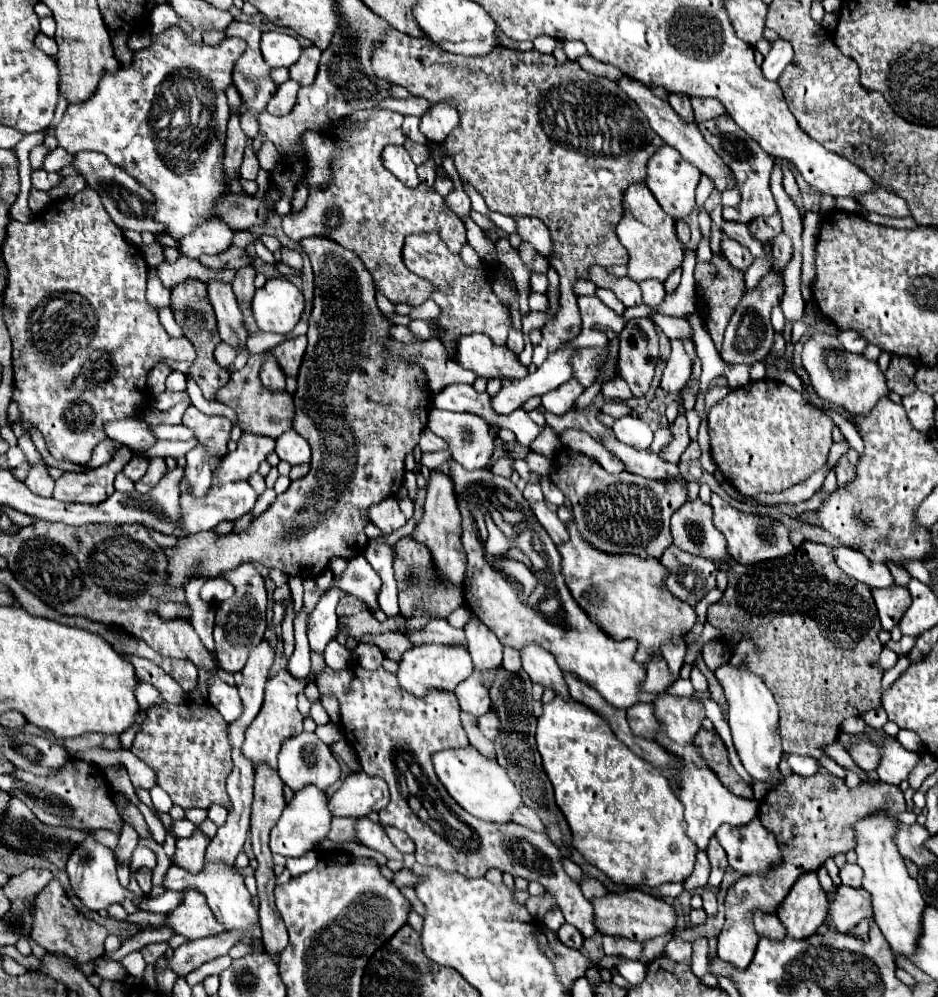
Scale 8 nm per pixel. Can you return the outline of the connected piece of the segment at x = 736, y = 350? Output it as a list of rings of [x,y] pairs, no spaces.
[[[768,272],[766,276],[760,278],[758,286],[750,292],[744,292],[740,304],[736,306],[736,312],[726,328],[722,348],[720,348],[720,358],[726,364],[754,364],[768,356],[772,344],[774,344],[774,328],[770,324],[770,312],[776,304],[780,304],[784,294],[784,282],[778,272]]]

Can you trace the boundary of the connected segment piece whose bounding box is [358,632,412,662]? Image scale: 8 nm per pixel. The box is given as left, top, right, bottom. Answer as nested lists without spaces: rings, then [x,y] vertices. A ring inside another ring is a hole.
[[[386,632],[386,634],[364,634],[358,642],[372,644],[382,650],[382,654],[394,662],[402,660],[402,654],[412,648],[412,642],[402,632]]]

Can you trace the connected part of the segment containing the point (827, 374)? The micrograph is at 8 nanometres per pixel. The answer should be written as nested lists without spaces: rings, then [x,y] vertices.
[[[822,332],[814,334],[804,344],[802,366],[806,368],[816,394],[828,402],[842,406],[850,416],[868,414],[880,398],[888,396],[888,386],[878,364],[866,360],[862,354],[844,352],[836,334],[822,334]]]

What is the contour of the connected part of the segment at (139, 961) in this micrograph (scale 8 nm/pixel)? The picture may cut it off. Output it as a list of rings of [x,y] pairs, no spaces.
[[[139,951],[132,952],[119,961],[130,975],[143,979],[146,962]]]

